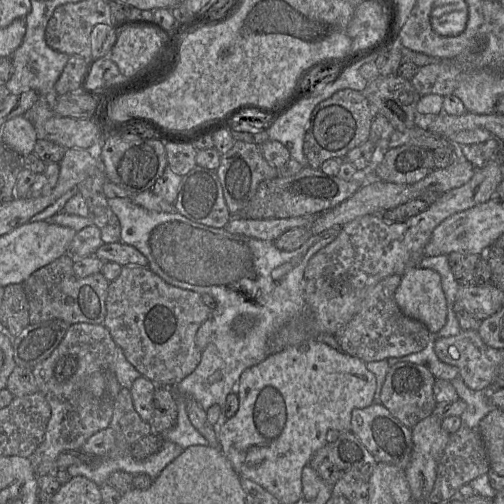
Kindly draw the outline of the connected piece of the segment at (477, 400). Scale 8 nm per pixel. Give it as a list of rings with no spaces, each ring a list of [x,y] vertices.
[[[456,377],[450,382],[459,398],[467,404],[467,409],[461,416],[463,426],[478,429],[480,421],[496,406],[489,399],[488,393],[471,390],[460,377]]]

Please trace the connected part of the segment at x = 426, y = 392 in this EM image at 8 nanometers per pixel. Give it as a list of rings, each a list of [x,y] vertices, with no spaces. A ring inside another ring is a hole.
[[[399,362],[391,366],[383,383],[380,402],[406,427],[413,428],[418,422],[430,416],[436,406],[433,385],[436,378],[424,365]]]

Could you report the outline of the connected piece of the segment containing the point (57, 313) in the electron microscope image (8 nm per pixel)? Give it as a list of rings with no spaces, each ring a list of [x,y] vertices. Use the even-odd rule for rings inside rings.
[[[64,254],[33,272],[23,283],[29,304],[29,324],[59,319],[69,325],[76,323],[103,324],[109,281],[99,272],[78,278],[73,272],[74,258]]]

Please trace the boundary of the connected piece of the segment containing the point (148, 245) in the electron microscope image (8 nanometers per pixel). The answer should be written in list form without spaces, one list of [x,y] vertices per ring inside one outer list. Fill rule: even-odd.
[[[110,198],[108,199],[108,205],[113,211],[113,213],[118,217],[118,220],[121,225],[121,240],[120,242],[124,244],[131,245],[135,247],[137,250],[139,250],[147,259],[148,259],[148,267],[157,275],[159,275],[165,282],[167,282],[170,285],[192,290],[200,294],[209,294],[215,299],[216,307],[211,312],[211,318],[213,320],[213,333],[210,337],[210,342],[206,346],[205,349],[201,351],[201,360],[198,364],[198,366],[195,368],[195,370],[186,376],[181,382],[176,384],[175,391],[176,393],[180,394],[182,397],[177,399],[177,411],[178,411],[178,417],[177,417],[177,423],[176,425],[164,432],[160,435],[164,441],[170,441],[173,443],[176,443],[179,445],[183,450],[193,446],[193,445],[203,445],[207,446],[209,445],[207,439],[192,425],[191,421],[189,420],[187,410],[186,410],[186,402],[183,399],[184,397],[192,397],[194,398],[202,407],[203,410],[207,411],[211,406],[218,405],[222,409],[224,408],[226,404],[227,396],[234,391],[239,378],[241,374],[248,369],[251,366],[254,366],[261,361],[263,361],[269,354],[270,354],[270,338],[273,335],[274,332],[276,332],[278,329],[280,329],[282,326],[284,326],[286,323],[288,323],[291,319],[293,319],[296,316],[301,316],[302,313],[306,311],[306,301],[304,299],[304,292],[305,292],[305,283],[304,283],[304,272],[305,268],[308,264],[308,261],[310,258],[315,255],[319,250],[330,244],[335,238],[338,236],[341,227],[332,227],[330,229],[327,229],[317,235],[312,235],[301,247],[299,247],[296,250],[293,251],[282,251],[279,250],[274,242],[272,241],[266,241],[266,240],[260,240],[252,237],[248,237],[242,234],[233,234],[228,232],[225,228],[215,228],[210,227],[207,225],[203,225],[197,222],[194,222],[184,215],[174,211],[174,212],[157,212],[157,211],[151,211],[147,210],[137,204],[135,204],[132,201],[132,198]],[[238,317],[248,317],[252,320],[252,326],[250,329],[248,329],[243,335],[237,334],[233,330],[233,323]]]

